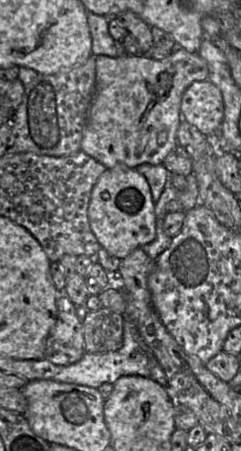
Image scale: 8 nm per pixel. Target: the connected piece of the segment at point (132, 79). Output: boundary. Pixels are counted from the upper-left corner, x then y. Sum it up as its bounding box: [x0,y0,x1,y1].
[81,48,208,169]

